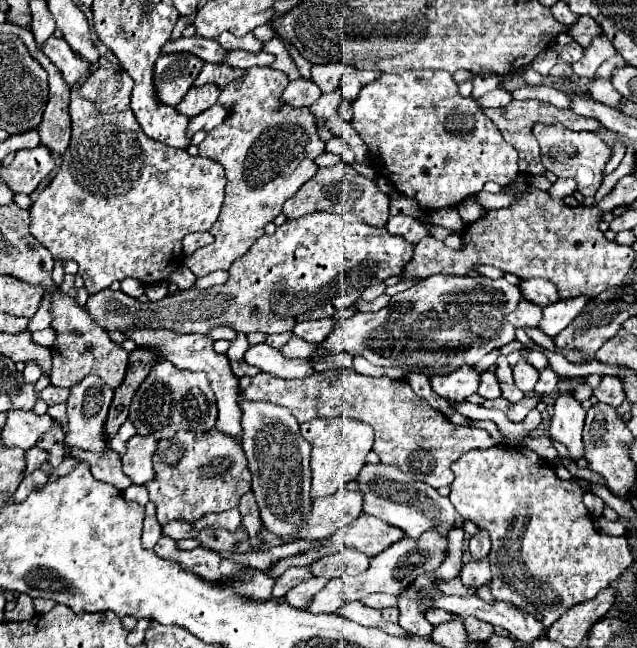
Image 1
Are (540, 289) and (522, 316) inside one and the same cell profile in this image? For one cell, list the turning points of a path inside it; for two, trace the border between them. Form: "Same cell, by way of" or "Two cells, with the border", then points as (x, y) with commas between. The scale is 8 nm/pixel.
Two cells, with the border (523, 295), (528, 300), (531, 300), (532, 302), (535, 302), (538, 306), (543, 307)

